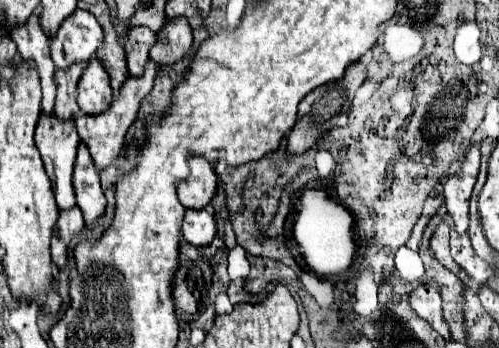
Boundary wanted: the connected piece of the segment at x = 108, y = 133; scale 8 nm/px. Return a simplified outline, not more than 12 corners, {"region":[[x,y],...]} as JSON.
{"region":[[157,64],[125,80],[109,110],[77,118],[99,170],[119,156]]}

